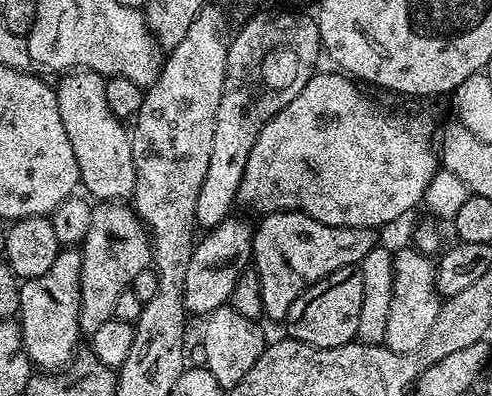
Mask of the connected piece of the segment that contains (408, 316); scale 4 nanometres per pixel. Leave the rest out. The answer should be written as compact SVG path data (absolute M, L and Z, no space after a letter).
M416 248L398 249L393 260L391 313L387 315L387 332L383 345L395 353L415 352L430 335L442 301L437 292L437 268L434 259Z

